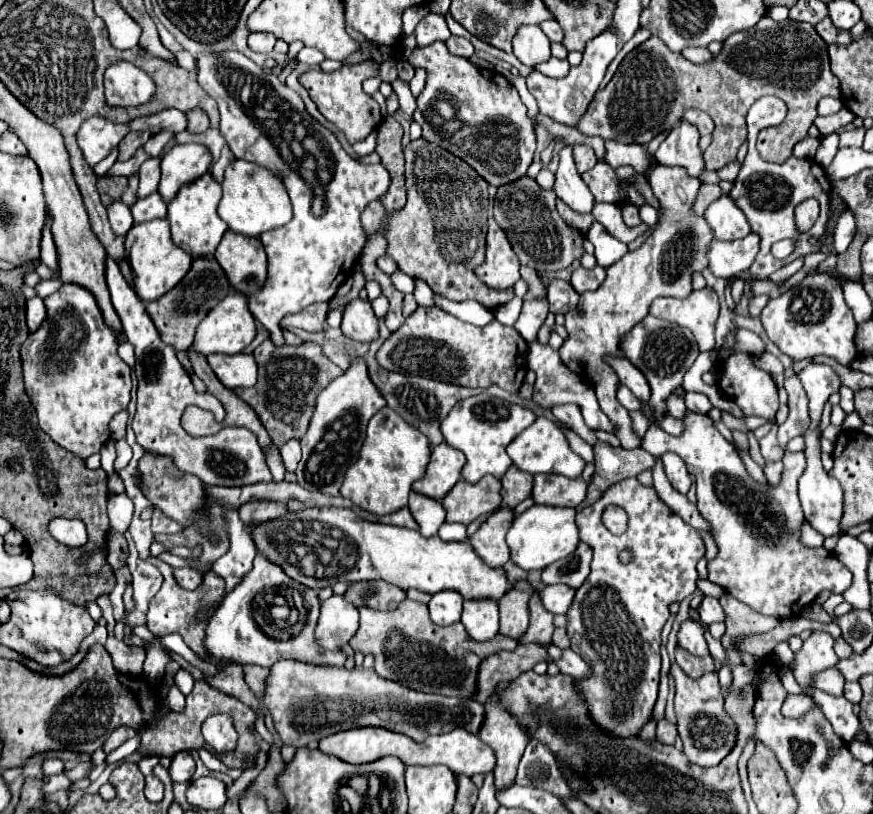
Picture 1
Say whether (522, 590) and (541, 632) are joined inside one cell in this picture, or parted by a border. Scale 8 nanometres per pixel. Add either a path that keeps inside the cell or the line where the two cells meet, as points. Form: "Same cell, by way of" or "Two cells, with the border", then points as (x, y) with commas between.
Two cells, with the border (519, 642), (529, 627), (527, 602), (532, 596), (533, 590), (535, 590)

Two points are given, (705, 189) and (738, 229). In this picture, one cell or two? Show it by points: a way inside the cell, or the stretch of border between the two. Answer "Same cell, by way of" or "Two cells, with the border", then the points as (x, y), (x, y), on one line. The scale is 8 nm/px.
Two cells, with the border (703, 217), (704, 211), (708, 208), (708, 205), (714, 203), (716, 199), (720, 199), (720, 197), (722, 197), (723, 194)

